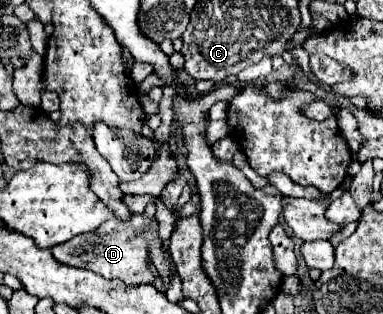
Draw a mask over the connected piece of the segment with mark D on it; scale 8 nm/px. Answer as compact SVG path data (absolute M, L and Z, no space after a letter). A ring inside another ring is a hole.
M135 214L133 220L121 222L121 228L115 230L113 222L105 222L95 232L87 232L85 236L75 236L69 240L69 244L59 244L57 248L51 248L57 262L73 268L85 268L93 270L95 274L107 278L107 280L123 280L129 286L139 284L151 284L159 292L167 292L171 276L175 272L175 266L169 258L169 254L163 250L163 240L159 236L159 222L153 218L147 218L145 214ZM147 262L153 262L157 274L151 274L151 268Z

